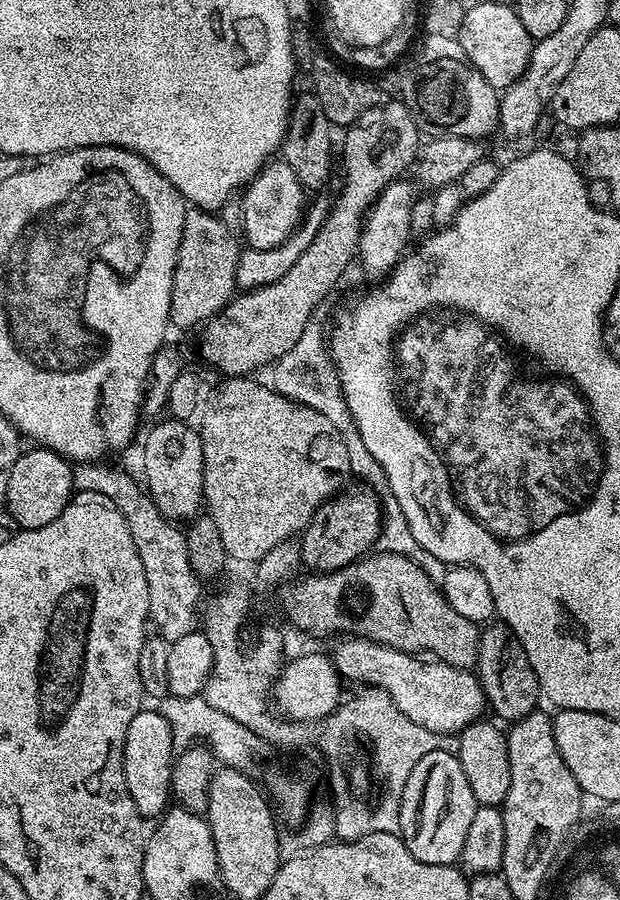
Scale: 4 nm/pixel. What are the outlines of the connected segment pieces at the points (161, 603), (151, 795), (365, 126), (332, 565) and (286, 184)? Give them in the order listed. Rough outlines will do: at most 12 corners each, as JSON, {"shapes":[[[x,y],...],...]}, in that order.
{"shapes":[[[77,463],[73,489],[122,512],[146,575],[149,621],[172,643],[197,627],[186,535],[138,482]],[[158,710],[126,730],[126,790],[160,818],[172,794],[172,735]],[[403,102],[345,132],[344,186],[278,282],[203,325],[221,377],[267,369],[357,259],[378,194],[413,167]],[[375,493],[321,504],[301,533],[301,563],[336,572],[379,541]],[[283,158],[243,189],[249,249],[300,227],[306,189]]]}

